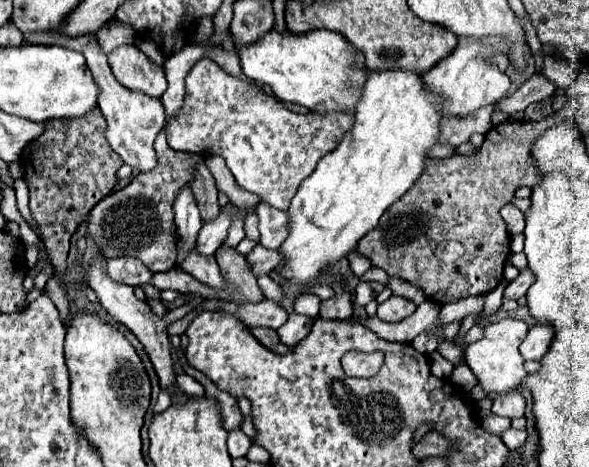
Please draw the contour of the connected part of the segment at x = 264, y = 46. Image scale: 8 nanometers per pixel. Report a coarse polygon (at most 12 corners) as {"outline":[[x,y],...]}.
{"outline":[[327,29],[235,43],[243,73],[311,111],[355,111],[367,71]]}

